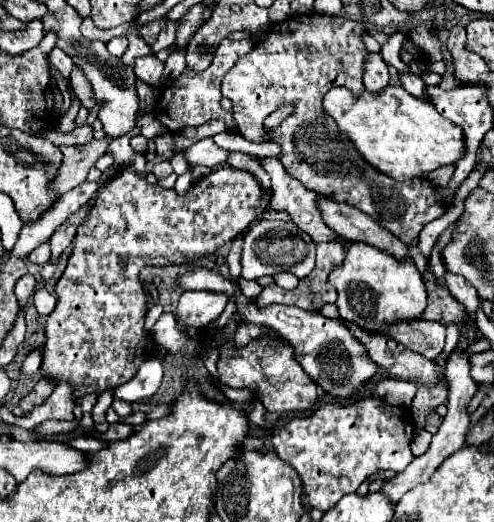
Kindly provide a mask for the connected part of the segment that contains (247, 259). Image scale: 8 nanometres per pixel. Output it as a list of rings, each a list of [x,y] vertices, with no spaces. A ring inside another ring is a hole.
[[[258,220],[244,234],[244,250],[242,250],[242,278],[256,280],[260,276],[274,276],[278,272],[292,272],[298,278],[304,278],[312,272],[316,258],[316,242],[302,234],[290,234],[290,222],[278,220]]]

